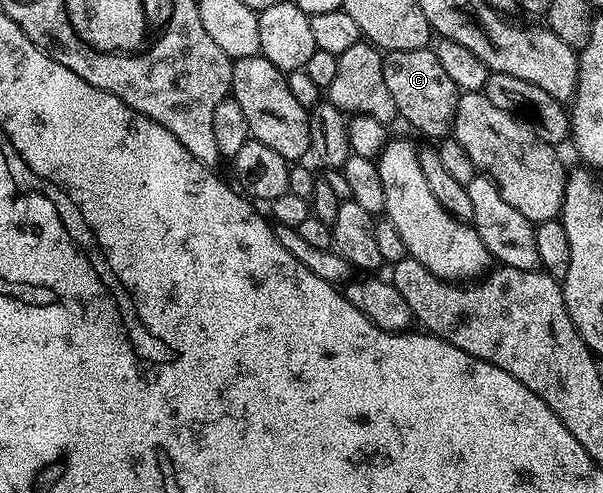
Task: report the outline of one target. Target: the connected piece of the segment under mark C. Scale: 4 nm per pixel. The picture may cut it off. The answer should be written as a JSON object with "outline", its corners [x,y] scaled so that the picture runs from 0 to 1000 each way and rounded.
{"outline":[[[720,97],[693,99],[692,103],[652,103],[642,108],[635,118],[638,136],[638,168],[645,176],[645,187],[652,191],[652,209],[658,209],[658,225],[667,243],[675,243],[695,270],[703,270],[708,278],[733,282],[750,268],[755,252],[755,227],[761,207],[763,183],[745,160],[745,152],[731,136],[731,126],[725,122]]]}

